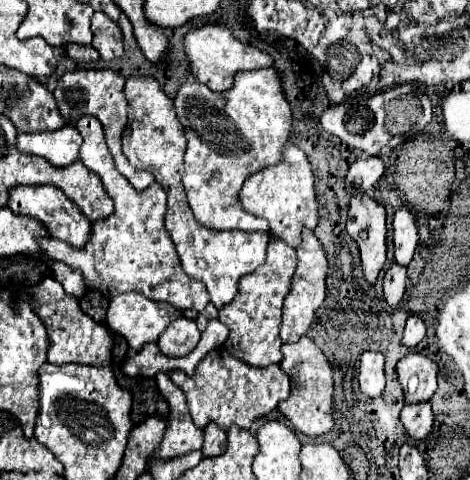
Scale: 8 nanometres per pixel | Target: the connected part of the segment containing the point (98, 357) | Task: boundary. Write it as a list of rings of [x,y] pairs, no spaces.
[[[64,295],[62,299],[52,299],[48,303],[32,303],[34,313],[40,317],[48,331],[50,349],[48,349],[48,363],[52,365],[66,365],[66,363],[80,363],[92,367],[106,367],[112,363],[112,345],[114,337],[102,323],[96,323],[90,315],[80,309],[78,299]]]

